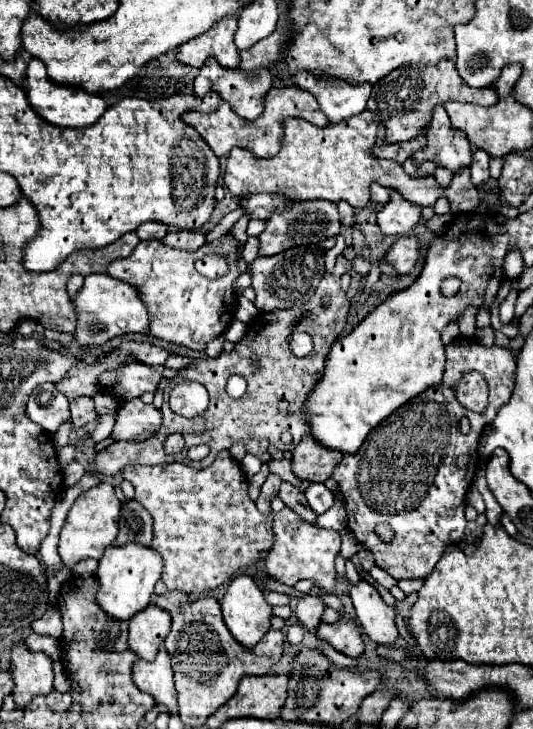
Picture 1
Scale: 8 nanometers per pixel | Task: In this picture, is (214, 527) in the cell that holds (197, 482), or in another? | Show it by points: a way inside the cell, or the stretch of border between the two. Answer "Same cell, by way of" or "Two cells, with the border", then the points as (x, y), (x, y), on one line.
Same cell, by way of (208, 487), (211, 514)

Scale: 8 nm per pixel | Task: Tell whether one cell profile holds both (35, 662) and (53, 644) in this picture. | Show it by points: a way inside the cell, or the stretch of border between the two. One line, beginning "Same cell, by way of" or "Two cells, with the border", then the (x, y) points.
Two cells, with the border (24, 640), (32, 652), (46, 653), (54, 662)

